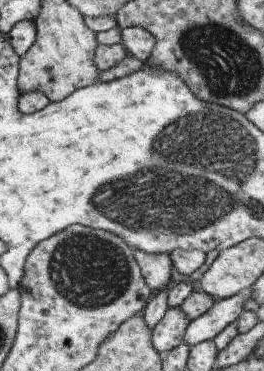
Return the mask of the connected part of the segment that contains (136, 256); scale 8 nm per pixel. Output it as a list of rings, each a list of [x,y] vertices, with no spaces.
[[[136,248],[132,249],[133,259],[138,265],[144,282],[151,288],[152,292],[167,288],[172,282],[170,280],[170,259],[166,253],[143,253]]]

